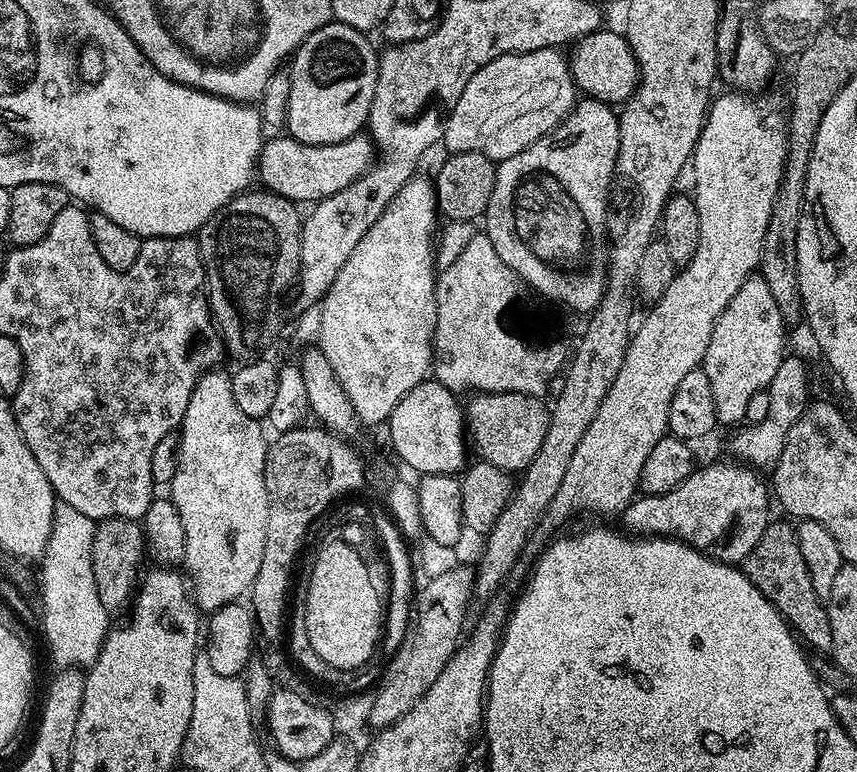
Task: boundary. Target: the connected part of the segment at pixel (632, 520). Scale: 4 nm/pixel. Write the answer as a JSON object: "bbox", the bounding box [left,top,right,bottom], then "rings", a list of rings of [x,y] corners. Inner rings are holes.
{"bbox":[622,463,770,565],"rings":[[[743,463],[708,464],[705,468],[697,467],[674,490],[666,494],[637,495],[636,499],[626,506],[622,513],[623,527],[640,536],[671,536],[683,544],[689,544],[700,552],[711,556],[713,560],[721,560],[724,564],[739,565],[758,546],[758,538],[768,529],[768,500],[770,504],[770,488],[757,469]]]}

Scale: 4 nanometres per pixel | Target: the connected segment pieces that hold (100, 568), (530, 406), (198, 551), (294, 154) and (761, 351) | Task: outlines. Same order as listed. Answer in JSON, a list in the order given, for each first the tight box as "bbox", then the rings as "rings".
[{"bbox":[92,518,146,614],"rings":[[[110,518],[97,523],[92,547],[94,586],[98,586],[98,598],[102,598],[102,606],[106,606],[108,613],[116,614],[123,608],[125,611],[131,605],[138,591],[143,560],[146,560],[146,541],[143,527],[137,521]]]},{"bbox":[466,393,549,474],"rings":[[[486,393],[473,395],[472,401],[466,404],[466,428],[470,433],[470,444],[476,447],[476,456],[490,462],[490,466],[498,466],[498,470],[519,474],[538,454],[542,446],[542,438],[546,438],[549,405],[539,396],[527,396],[524,393]]]},{"bbox":[170,370,269,614],"rings":[[[209,370],[205,372],[190,394],[190,402],[186,406],[184,423],[178,429],[178,447],[180,450],[178,470],[174,474],[170,485],[170,491],[172,491],[170,492],[170,499],[174,502],[174,506],[182,518],[182,528],[186,534],[186,546],[184,547],[182,564],[183,567],[188,567],[186,576],[190,581],[190,591],[196,601],[197,608],[208,614],[215,612],[217,608],[221,608],[227,604],[237,603],[243,597],[240,595],[243,592],[245,595],[251,589],[254,578],[262,566],[262,550],[266,546],[266,518],[268,517],[268,499],[266,498],[266,486],[264,485],[264,467],[266,466],[266,458],[268,457],[269,441],[267,439],[264,440],[264,432],[260,429],[262,427],[261,421],[242,414],[242,409],[238,407],[238,402],[234,402],[231,375],[227,371],[225,373],[220,371]]]},{"bbox":[258,134,374,202],"rings":[[[276,134],[265,139],[260,150],[258,176],[264,180],[267,191],[293,202],[315,202],[338,194],[338,190],[346,190],[346,186],[354,183],[373,163],[374,145],[364,134],[333,144],[303,144],[287,134]]]},{"bbox":[701,274,788,425],"rings":[[[759,274],[749,276],[738,294],[730,298],[726,310],[718,314],[714,333],[711,335],[710,344],[706,348],[701,367],[709,379],[710,390],[713,391],[716,420],[719,425],[730,425],[744,420],[747,403],[754,394],[765,391],[778,372],[785,357],[784,334],[788,331],[782,314],[778,310],[778,302],[774,302],[774,294],[770,294],[770,286],[766,286],[764,277]]]}]

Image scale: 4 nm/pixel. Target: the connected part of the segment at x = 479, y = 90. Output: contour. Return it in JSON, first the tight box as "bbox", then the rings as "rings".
{"bbox":[443,48,578,162],"rings":[[[543,48],[542,50],[534,50],[533,52],[515,52],[514,54],[506,54],[494,58],[490,62],[486,62],[486,66],[482,66],[482,70],[478,70],[470,78],[470,82],[466,82],[466,90],[462,90],[462,98],[458,98],[458,102],[452,108],[452,113],[448,115],[444,122],[444,139],[443,147],[448,147],[449,153],[453,152],[477,152],[478,154],[486,154],[486,158],[490,158],[493,162],[499,162],[510,158],[514,154],[518,154],[522,150],[526,150],[526,146],[530,146],[534,142],[538,142],[538,138],[542,138],[547,132],[553,130],[564,121],[567,116],[572,113],[573,108],[578,103],[578,89],[572,80],[572,70],[569,61],[566,59],[563,51],[554,48]]]}

